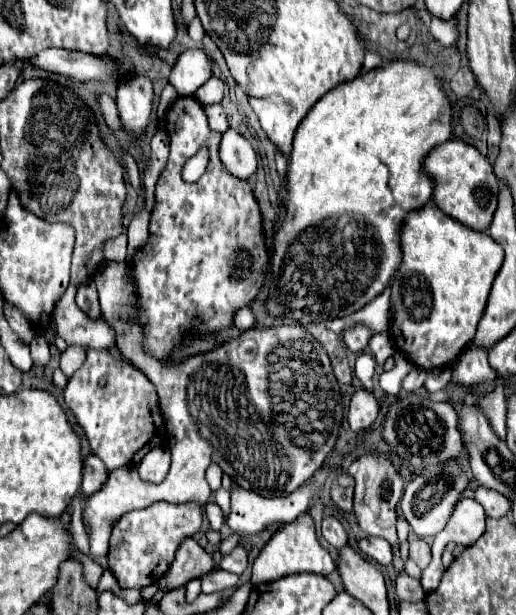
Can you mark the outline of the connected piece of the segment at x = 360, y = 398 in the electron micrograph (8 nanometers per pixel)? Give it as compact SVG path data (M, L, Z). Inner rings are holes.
M360 389L352 395L352 403L350 403L350 411L348 411L348 423L350 429L354 433L360 433L362 429L370 427L380 415L378 409L378 401L374 399L374 395L366 389Z

